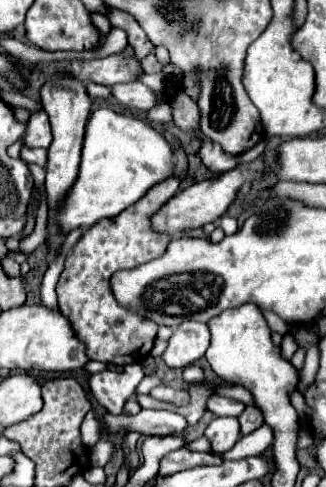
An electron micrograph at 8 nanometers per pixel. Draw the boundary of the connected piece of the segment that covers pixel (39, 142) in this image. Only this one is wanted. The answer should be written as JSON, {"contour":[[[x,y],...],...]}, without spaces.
{"contour":[[[45,110],[31,112],[23,140],[25,140],[25,146],[29,148],[49,148],[53,134],[49,126],[49,116],[45,116]]]}

